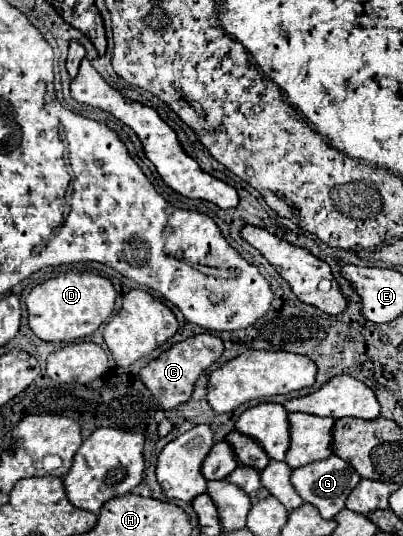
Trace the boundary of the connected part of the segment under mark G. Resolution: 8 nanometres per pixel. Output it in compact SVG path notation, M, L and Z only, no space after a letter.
M330 456L330 458L322 460L322 462L312 462L308 466L296 468L292 472L292 484L294 484L296 492L300 494L300 498L304 502L314 504L320 510L320 514L324 516L324 520L334 518L344 508L344 502L346 502L348 494L356 488L358 482L360 482L358 472L338 456Z

